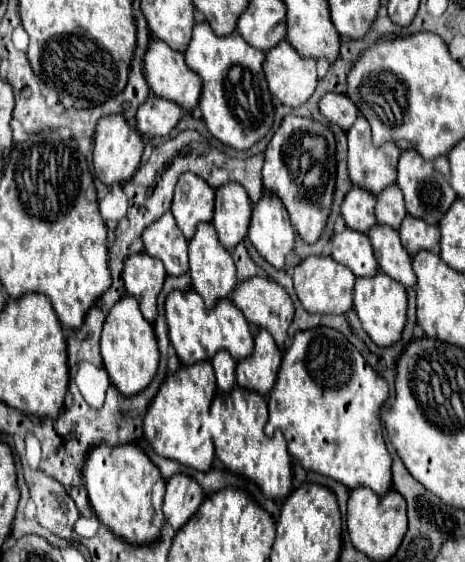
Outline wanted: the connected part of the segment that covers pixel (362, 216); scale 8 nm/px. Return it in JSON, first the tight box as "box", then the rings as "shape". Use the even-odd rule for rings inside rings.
{"box":[342,186,376,232],"shape":[[[354,186],[346,194],[344,204],[342,204],[342,216],[346,220],[346,226],[358,232],[368,232],[376,224],[374,204],[376,204],[374,194],[370,194],[364,188]]]}

